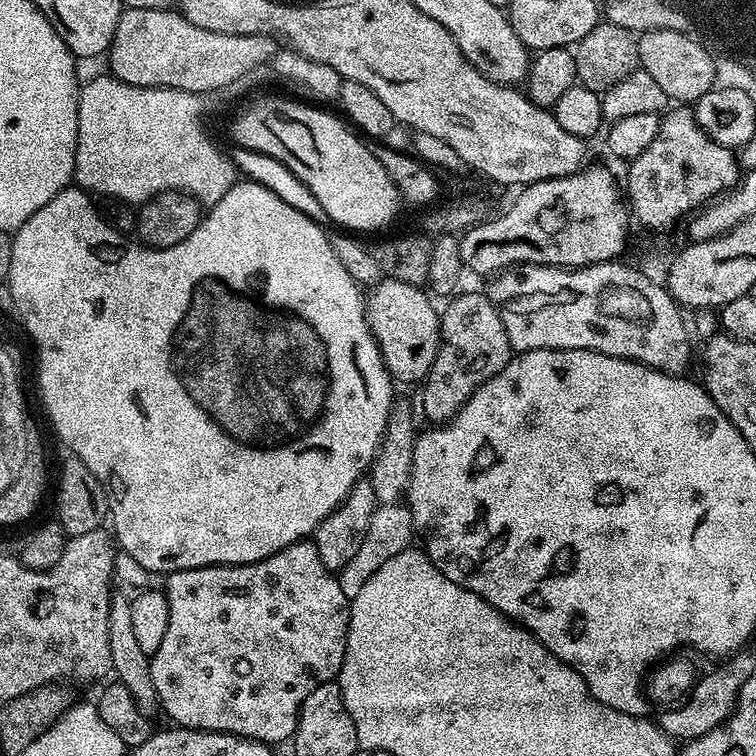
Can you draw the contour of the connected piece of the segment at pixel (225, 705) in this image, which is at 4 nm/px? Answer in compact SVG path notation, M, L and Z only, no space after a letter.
M311 539L300 540L296 544L278 550L270 558L253 564L215 564L205 568L187 568L167 573L162 591L168 597L170 622L166 622L166 634L162 646L151 656L154 690L159 707L169 716L173 725L182 728L196 728L200 732L225 732L231 736L245 736L247 740L260 740L269 746L277 746L283 740L291 741L296 734L296 719L300 717L300 707L305 698L323 684L333 683L339 677L340 667L346 654L348 637L349 593L344 593L337 577L318 558L318 550Z

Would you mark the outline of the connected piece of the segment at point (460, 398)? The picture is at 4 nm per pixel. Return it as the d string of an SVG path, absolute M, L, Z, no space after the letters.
M462 292L453 295L447 301L449 304L440 312L440 349L434 358L434 366L430 366L427 376L422 381L422 387L419 389L419 391L421 390L420 408L424 411L425 418L432 420L428 422L436 426L453 420L458 414L458 410L462 410L465 402L487 380L494 378L494 374L501 372L514 355L510 346L510 338L506 338L499 307L493 304L487 295L480 293L479 296L476 292Z

